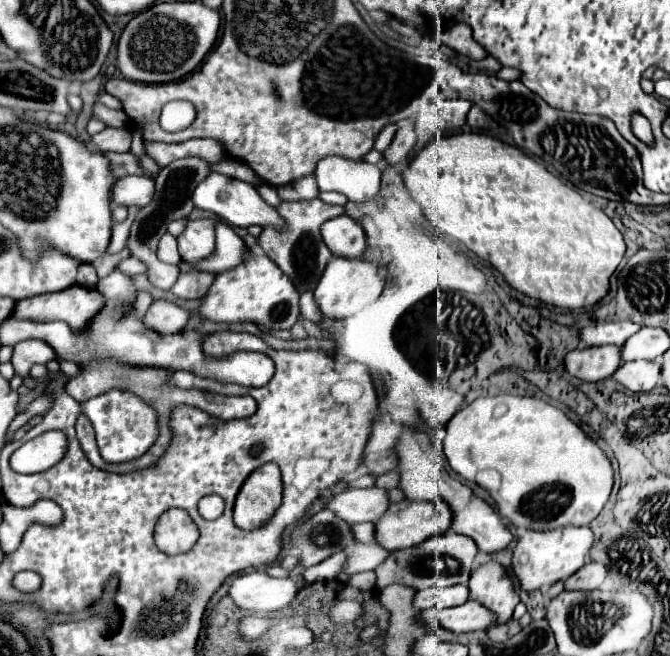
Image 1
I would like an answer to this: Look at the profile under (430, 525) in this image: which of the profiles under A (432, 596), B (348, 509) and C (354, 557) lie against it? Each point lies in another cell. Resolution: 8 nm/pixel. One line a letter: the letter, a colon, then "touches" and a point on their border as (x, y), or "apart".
A: apart
B: touches (382, 515)
C: touches (383, 546)

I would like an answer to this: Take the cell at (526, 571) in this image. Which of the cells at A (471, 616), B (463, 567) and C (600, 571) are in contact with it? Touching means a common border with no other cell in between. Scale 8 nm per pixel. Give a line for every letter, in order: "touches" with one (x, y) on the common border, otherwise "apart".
A: apart
B: apart
C: touches (577, 570)

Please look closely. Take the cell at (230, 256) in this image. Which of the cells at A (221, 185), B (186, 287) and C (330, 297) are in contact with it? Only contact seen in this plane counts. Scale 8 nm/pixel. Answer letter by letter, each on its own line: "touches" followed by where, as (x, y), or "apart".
A: touches (225, 222)
B: touches (198, 270)
C: apart

